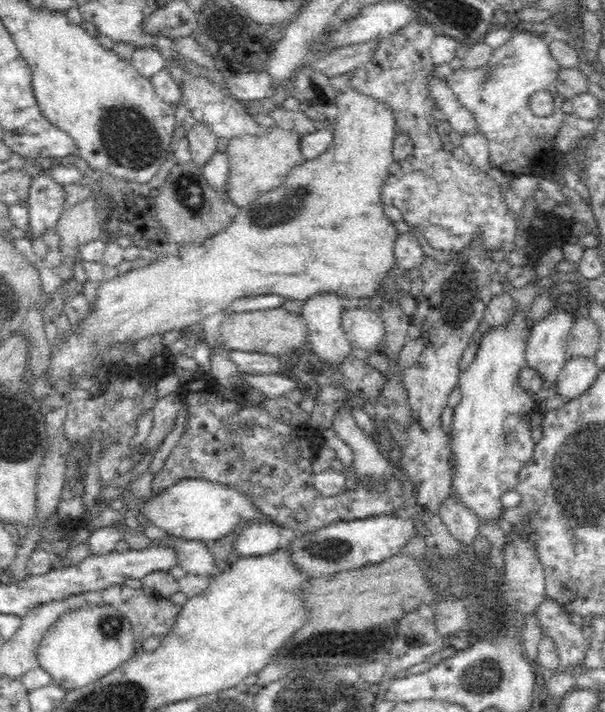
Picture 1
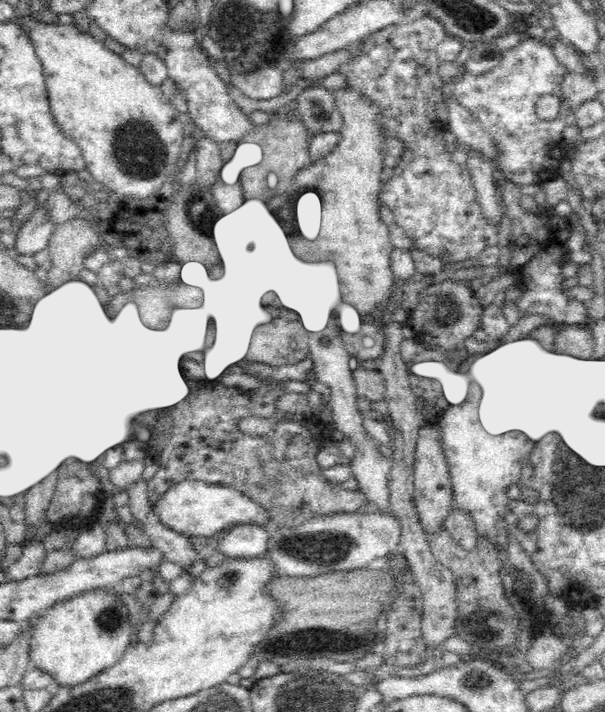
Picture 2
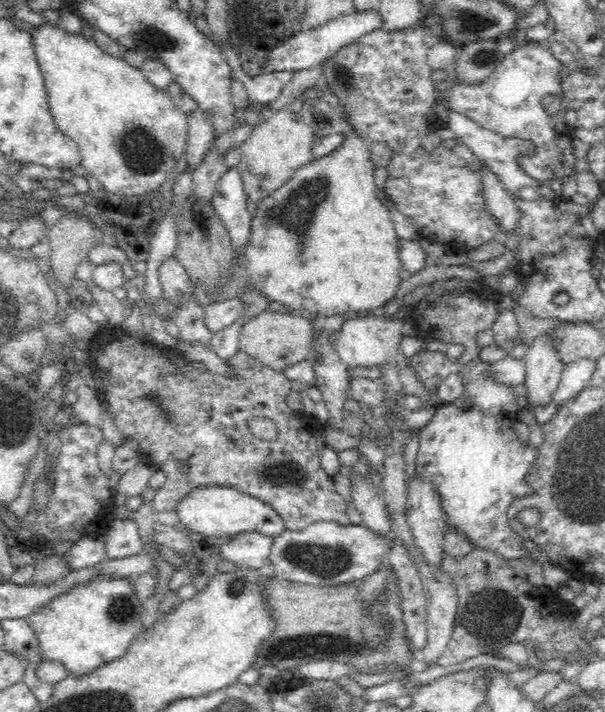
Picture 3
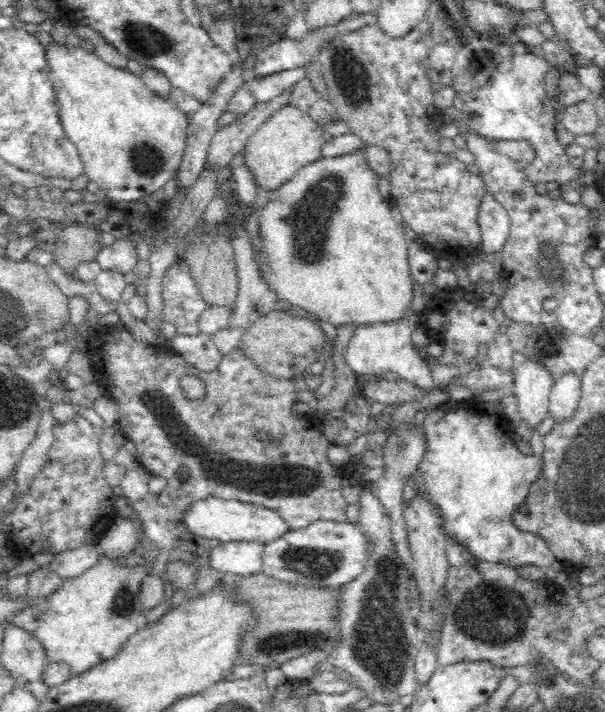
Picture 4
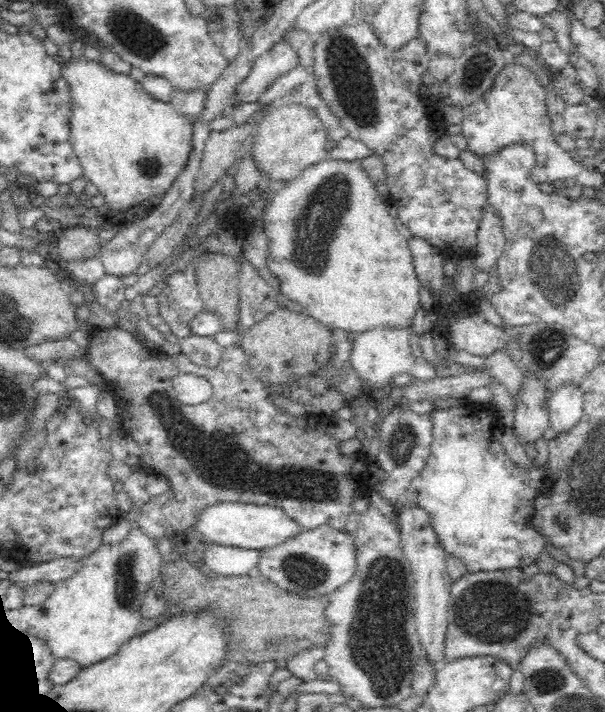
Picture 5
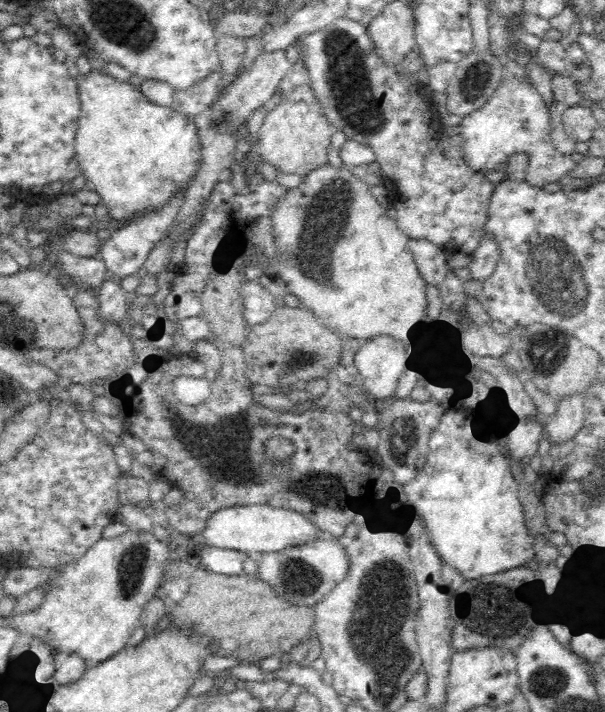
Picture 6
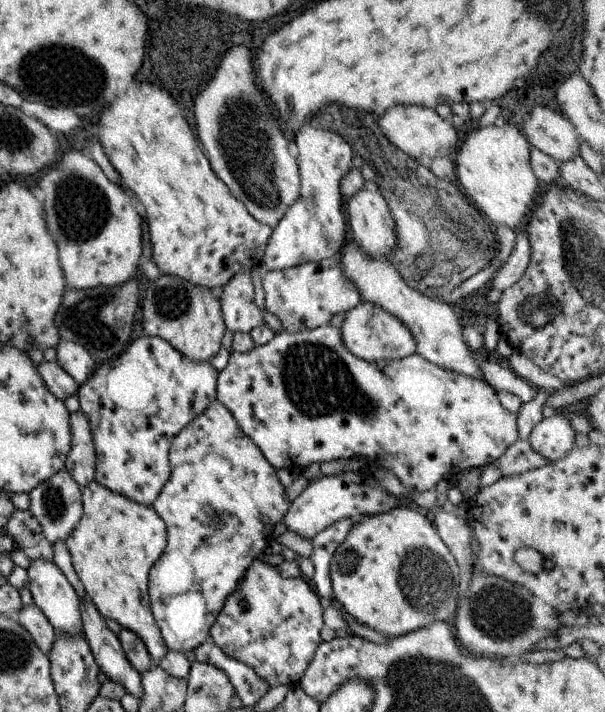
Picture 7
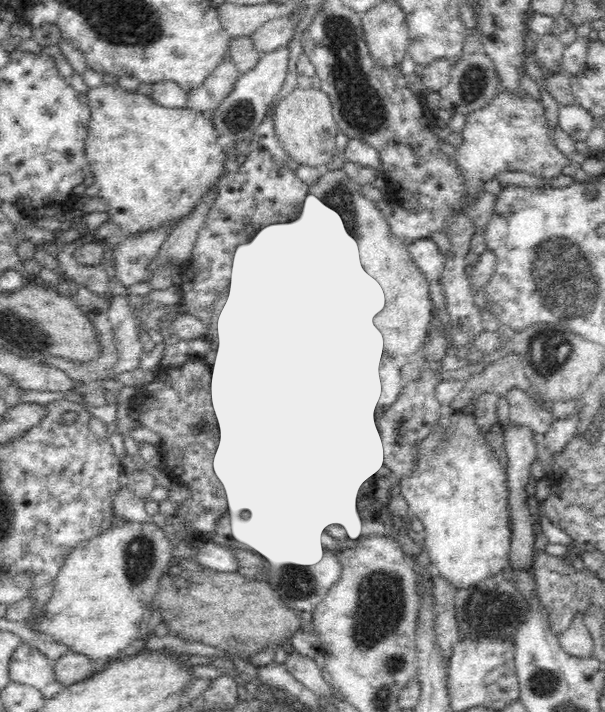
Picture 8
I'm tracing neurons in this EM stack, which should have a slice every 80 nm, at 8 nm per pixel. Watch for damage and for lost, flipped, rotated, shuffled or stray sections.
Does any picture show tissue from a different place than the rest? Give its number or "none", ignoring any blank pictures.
7

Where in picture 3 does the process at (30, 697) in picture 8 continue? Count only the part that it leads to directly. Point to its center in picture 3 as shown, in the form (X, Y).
(11, 707)

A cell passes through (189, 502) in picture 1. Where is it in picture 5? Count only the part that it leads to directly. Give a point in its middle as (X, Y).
(256, 528)

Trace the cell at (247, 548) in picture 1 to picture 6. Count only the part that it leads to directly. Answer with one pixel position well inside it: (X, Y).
(227, 562)

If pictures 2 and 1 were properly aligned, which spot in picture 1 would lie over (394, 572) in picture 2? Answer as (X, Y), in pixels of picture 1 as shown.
(397, 576)

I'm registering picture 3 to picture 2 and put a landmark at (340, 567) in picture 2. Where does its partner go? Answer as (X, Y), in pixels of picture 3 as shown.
(344, 574)

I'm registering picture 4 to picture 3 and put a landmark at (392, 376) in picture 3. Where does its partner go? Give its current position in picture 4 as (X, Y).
(397, 374)

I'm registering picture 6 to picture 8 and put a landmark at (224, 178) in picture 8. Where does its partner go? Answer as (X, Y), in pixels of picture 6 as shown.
(211, 182)

